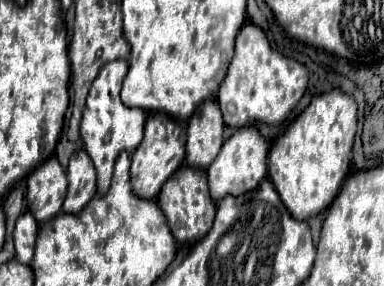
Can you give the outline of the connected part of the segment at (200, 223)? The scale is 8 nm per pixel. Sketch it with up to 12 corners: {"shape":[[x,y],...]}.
{"shape":[[182,166],[156,200],[178,242],[210,232],[204,170]]}

